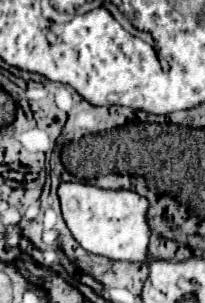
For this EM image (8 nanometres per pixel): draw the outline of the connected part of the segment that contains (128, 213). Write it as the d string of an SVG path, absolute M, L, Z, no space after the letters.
M62 183L58 189L62 215L72 237L88 253L114 261L145 262L150 229L146 223L148 201L134 191L106 191L86 183Z

